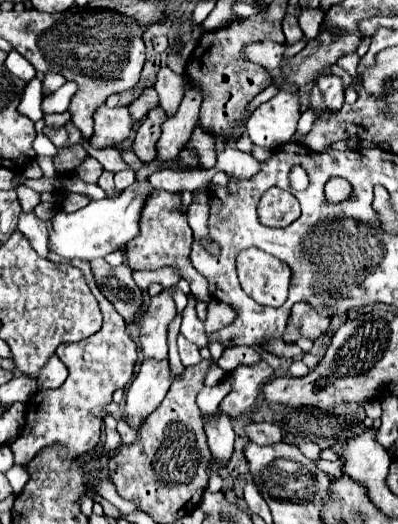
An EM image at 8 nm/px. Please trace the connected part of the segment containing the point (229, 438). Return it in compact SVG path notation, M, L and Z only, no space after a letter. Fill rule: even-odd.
M217 411L217 421L213 425L205 427L207 433L207 447L211 453L211 463L209 463L209 491L221 491L223 487L223 475L221 471L229 463L233 455L233 443L235 443L235 431L231 427L231 419Z

